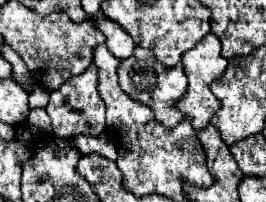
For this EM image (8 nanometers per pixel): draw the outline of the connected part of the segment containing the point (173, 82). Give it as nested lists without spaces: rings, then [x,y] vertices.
[[[138,46],[130,58],[120,60],[120,64],[118,64],[118,84],[134,102],[140,102],[140,104],[148,106],[154,112],[156,122],[160,122],[162,126],[174,128],[184,118],[174,108],[174,102],[180,100],[182,94],[188,88],[188,80],[186,80],[182,64],[178,64],[174,68],[166,68],[156,60],[156,56],[148,48]]]

